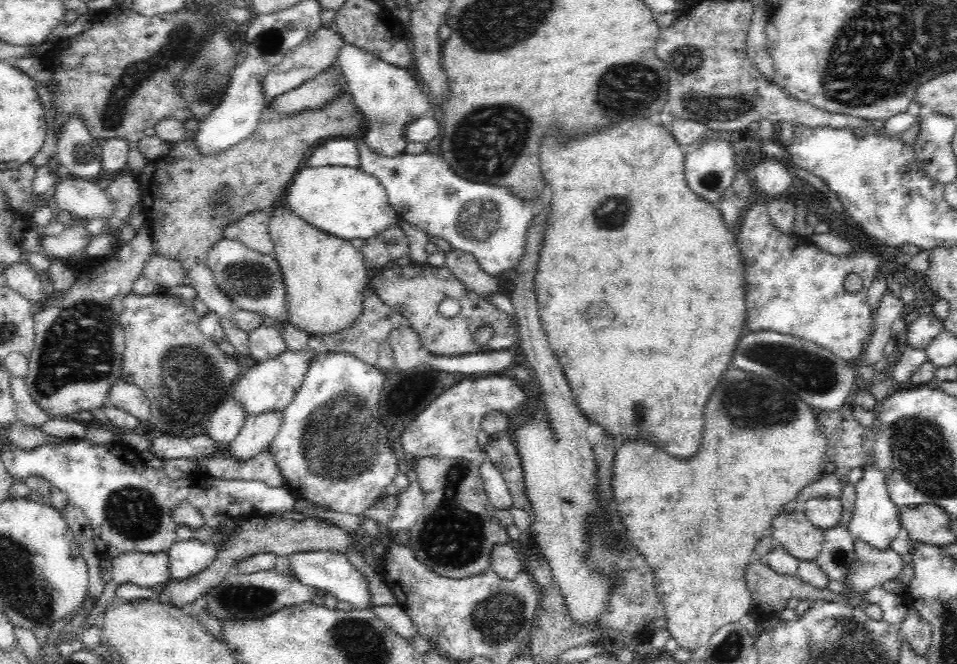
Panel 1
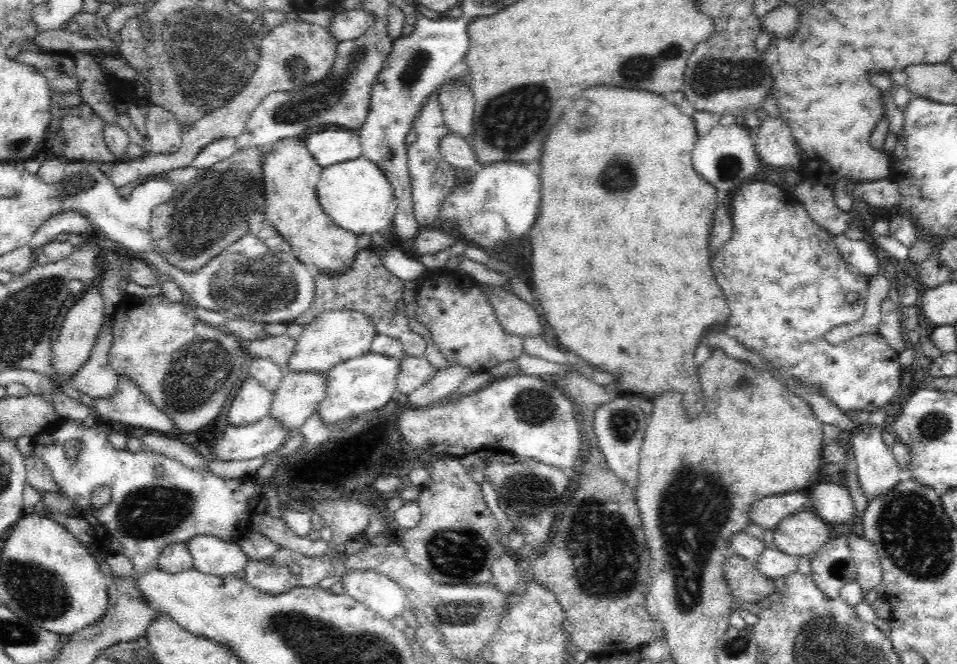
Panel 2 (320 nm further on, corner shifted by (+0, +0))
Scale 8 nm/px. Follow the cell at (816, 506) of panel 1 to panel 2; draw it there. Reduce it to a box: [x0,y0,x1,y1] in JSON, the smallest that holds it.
[809,481,858,526]

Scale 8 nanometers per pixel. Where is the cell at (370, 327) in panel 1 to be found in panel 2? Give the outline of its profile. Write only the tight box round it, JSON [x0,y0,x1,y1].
[296,249,426,357]

